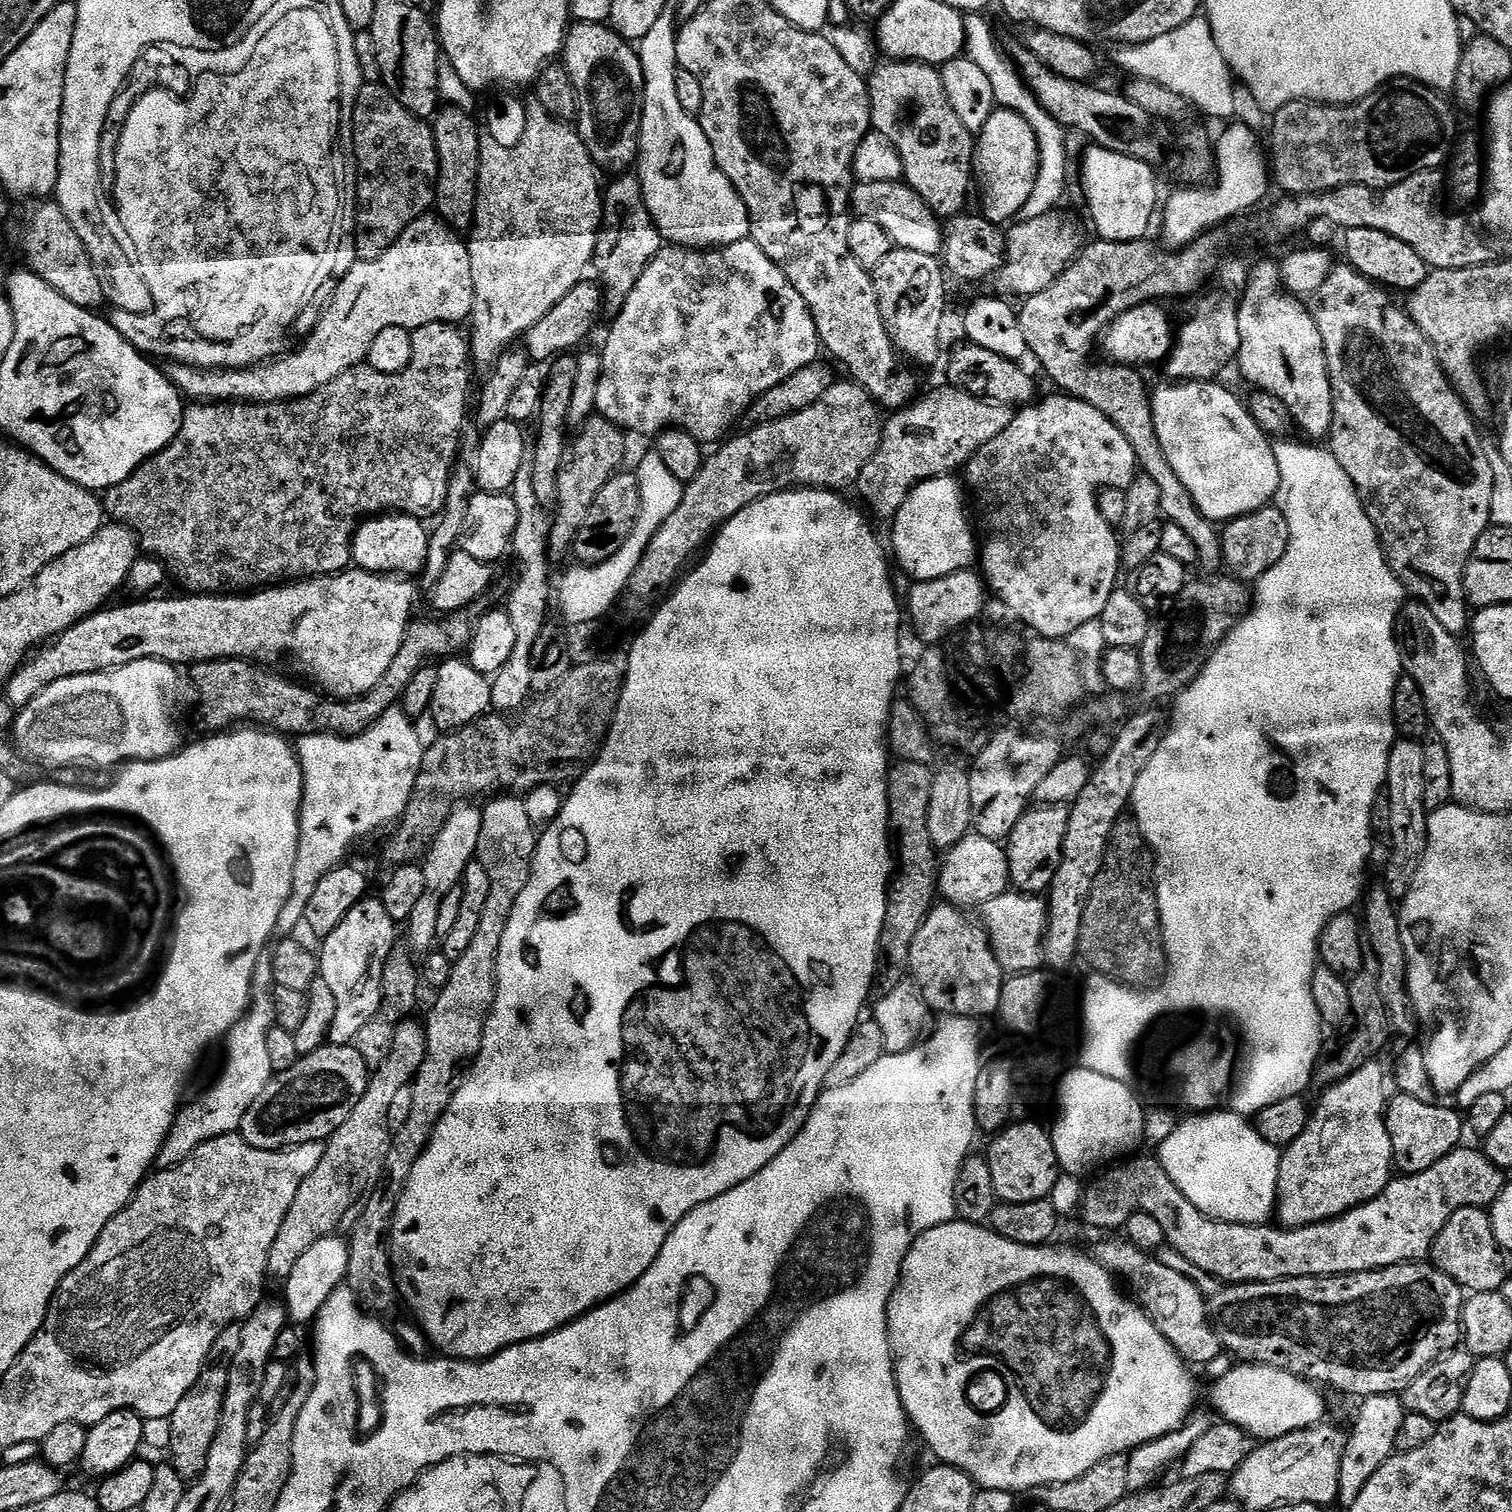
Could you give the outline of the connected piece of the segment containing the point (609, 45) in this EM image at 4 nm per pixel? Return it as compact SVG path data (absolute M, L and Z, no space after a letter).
M573 23L564 39L562 63L568 71L570 82L578 94L580 114L578 131L586 150L590 150L592 160L601 169L609 168L612 174L620 174L637 163L640 155L640 127L644 113L644 75L639 51L629 41L624 40L607 23Z

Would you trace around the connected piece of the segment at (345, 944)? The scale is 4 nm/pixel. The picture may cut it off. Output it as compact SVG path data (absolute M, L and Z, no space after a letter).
M372 899L360 900L358 906L354 906L354 910L350 910L350 914L346 914L346 918L342 918L338 930L334 930L329 936L323 937L321 944L324 945L318 948L319 979L324 980L326 986L334 992L334 999L337 1002L334 1025L336 1032L349 1032L349 1034L360 1032L362 1026L366 1026L366 1022L370 1022L374 1018L374 1014L382 1002L382 974L384 973L384 967L390 958L392 949L397 947L398 944L398 940L396 940L397 921L392 920L390 914L386 914L383 899Z

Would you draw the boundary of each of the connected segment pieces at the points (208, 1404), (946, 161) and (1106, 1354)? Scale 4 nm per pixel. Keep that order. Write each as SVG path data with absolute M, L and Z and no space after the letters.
M205 1367L198 1382L178 1402L178 1410L170 1418L172 1444L170 1447L170 1463L176 1468L178 1474L186 1482L195 1481L204 1472L206 1466L206 1454L210 1454L210 1446L214 1442L214 1434L218 1434L218 1426L222 1418L222 1406L226 1394L226 1382L228 1381L228 1369Z
M919 60L883 63L867 77L873 129L894 142L904 167L903 183L913 188L934 215L961 215L967 209L968 191L974 188L974 133L954 114L939 67Z
M954 1219L949 1224L934 1226L934 1230L926 1230L912 1243L888 1304L888 1337L892 1359L896 1362L896 1385L904 1413L911 1427L915 1431L917 1428L921 1438L932 1447L937 1461L960 1468L980 1488L1021 1494L1049 1484L1074 1482L1103 1460L1132 1453L1144 1443L1178 1430L1197 1407L1196 1384L1188 1373L1189 1365L1177 1354L1174 1346L1170 1346L1156 1323L1135 1299L1127 1295L1124 1297L1116 1289L1117 1277L1107 1272L1089 1253L1087 1256L1072 1248L1052 1247L1056 1246L1022 1246L1002 1238L991 1227Z

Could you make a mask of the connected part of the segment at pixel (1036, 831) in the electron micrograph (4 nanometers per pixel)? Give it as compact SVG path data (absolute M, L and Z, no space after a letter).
M1058 804L1033 807L1014 826L1006 841L1008 879L1021 892L1044 894L1051 889L1052 879L1062 858L1062 842L1066 838L1068 808Z

